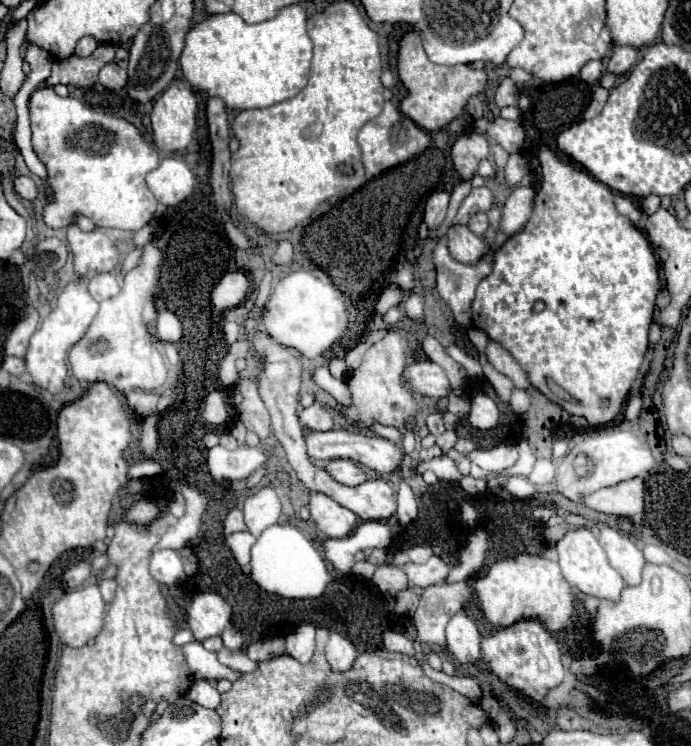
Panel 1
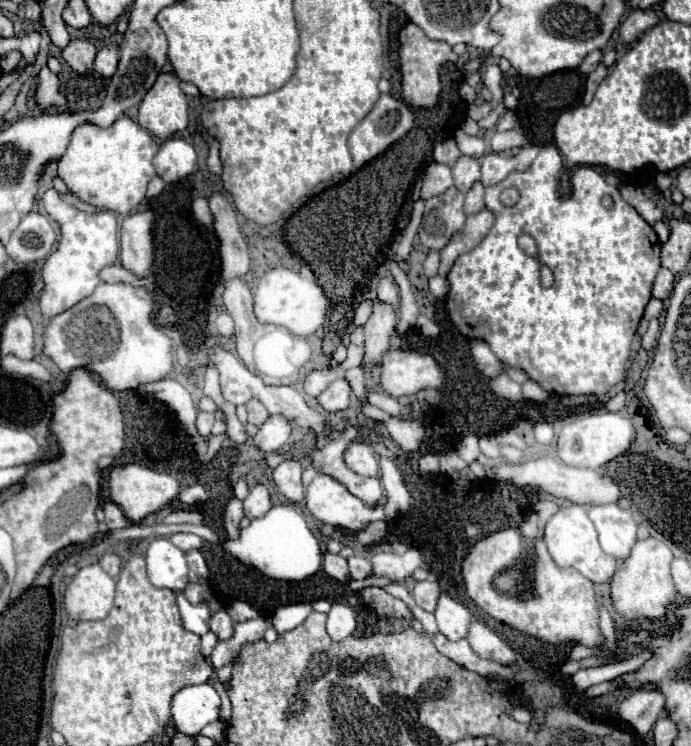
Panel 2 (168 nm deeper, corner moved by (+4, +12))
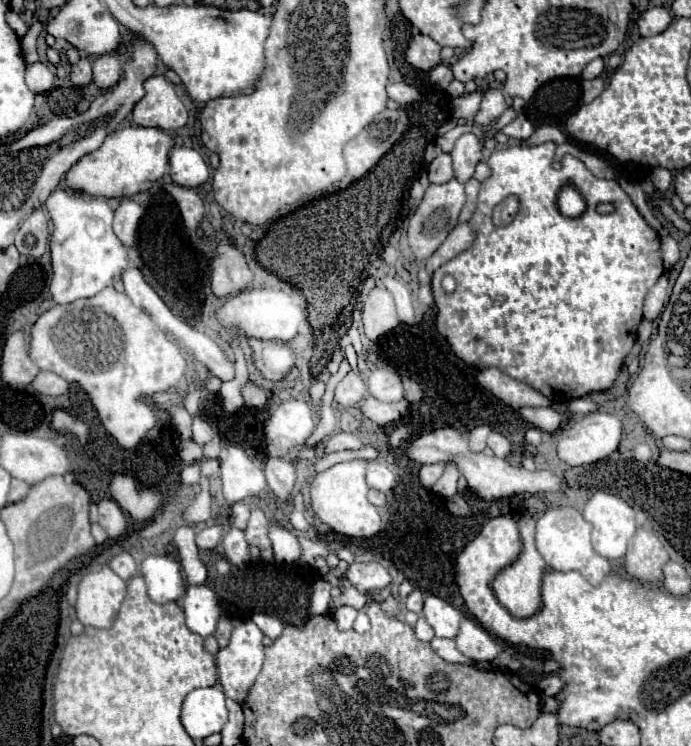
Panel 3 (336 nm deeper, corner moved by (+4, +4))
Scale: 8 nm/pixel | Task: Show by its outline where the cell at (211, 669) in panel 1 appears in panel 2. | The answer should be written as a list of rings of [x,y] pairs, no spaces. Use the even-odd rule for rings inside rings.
[[[208,632],[208,634],[202,636],[202,640],[200,640],[200,652],[202,652],[204,658],[208,658],[212,654],[212,648],[216,646],[216,642],[218,642],[218,638],[214,638],[212,632]]]

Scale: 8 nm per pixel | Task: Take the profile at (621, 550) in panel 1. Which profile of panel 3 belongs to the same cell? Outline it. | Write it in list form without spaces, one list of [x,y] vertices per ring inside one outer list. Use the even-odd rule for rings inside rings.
[[[598,490],[586,502],[582,516],[594,526],[592,544],[600,556],[616,560],[626,554],[626,546],[636,532],[634,508],[628,502]]]

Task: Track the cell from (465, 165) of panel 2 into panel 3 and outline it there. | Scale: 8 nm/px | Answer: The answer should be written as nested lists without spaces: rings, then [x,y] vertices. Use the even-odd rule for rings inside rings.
[[[466,132],[456,140],[454,150],[450,154],[454,160],[454,176],[462,184],[474,176],[474,166],[482,160],[480,150],[482,146],[474,132]]]

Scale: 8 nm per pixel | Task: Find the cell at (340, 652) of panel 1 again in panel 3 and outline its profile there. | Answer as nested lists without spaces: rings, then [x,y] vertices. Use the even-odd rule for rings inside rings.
[[[340,606],[334,612],[334,620],[336,620],[336,624],[338,624],[340,630],[350,630],[352,624],[354,624],[354,620],[356,620],[356,614],[358,614],[356,608],[352,608],[352,606]]]

